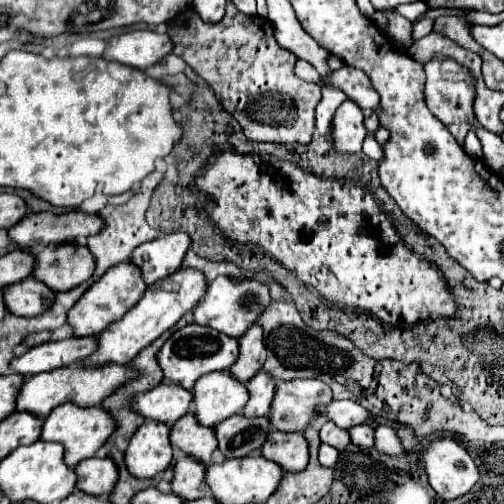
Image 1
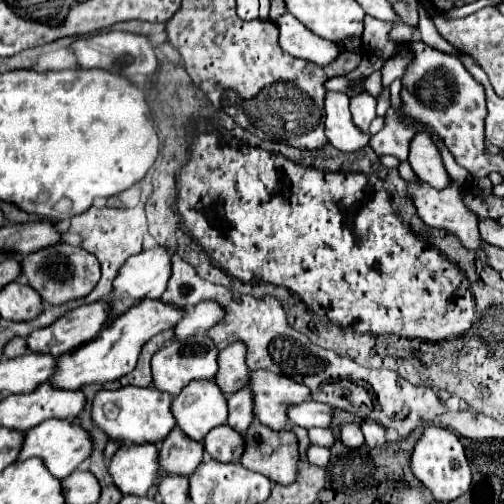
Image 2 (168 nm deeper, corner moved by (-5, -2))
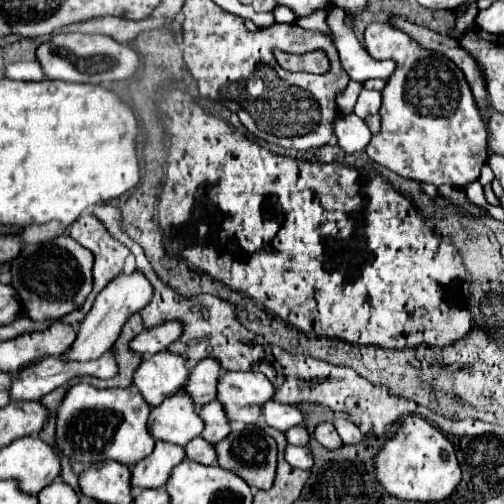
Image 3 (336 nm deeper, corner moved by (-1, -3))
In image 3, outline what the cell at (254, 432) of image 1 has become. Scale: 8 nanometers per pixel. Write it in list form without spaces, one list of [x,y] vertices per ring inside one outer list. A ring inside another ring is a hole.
[[[194,438],[192,442],[188,442],[184,446],[184,452],[186,452],[186,460],[192,460],[192,462],[198,462],[198,464],[216,464],[216,452],[214,452],[214,446],[208,446],[208,442],[204,442],[204,438]]]

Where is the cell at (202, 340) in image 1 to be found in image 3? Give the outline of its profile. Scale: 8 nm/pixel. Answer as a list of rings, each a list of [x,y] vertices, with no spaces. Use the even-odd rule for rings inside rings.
[[[158,352],[140,362],[134,372],[132,384],[140,390],[144,400],[154,408],[164,398],[178,394],[184,386],[184,378],[188,378],[190,370],[186,368],[186,358]]]

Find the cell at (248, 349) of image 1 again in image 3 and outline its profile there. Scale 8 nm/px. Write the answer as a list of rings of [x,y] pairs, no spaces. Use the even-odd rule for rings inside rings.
[[[204,358],[192,368],[182,390],[194,400],[196,408],[202,408],[204,404],[216,400],[218,376],[220,376],[220,364],[214,358]]]

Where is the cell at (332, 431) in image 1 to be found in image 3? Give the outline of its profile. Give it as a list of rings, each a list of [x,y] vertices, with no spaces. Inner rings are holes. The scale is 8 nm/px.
[[[292,426],[284,434],[286,434],[288,444],[294,444],[294,446],[306,446],[308,440],[310,440],[310,434],[304,426]]]

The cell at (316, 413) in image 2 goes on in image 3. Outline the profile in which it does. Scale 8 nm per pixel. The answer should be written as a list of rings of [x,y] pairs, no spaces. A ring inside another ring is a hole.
[[[268,400],[262,406],[262,418],[270,428],[276,428],[280,432],[288,430],[288,426],[302,424],[302,420],[304,420],[300,410],[296,410],[294,406],[288,406],[288,404],[278,404],[274,400]]]

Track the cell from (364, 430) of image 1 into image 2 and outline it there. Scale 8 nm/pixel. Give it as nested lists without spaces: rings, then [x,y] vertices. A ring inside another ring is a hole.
[[[350,423],[350,425],[342,425],[342,427],[340,427],[340,441],[342,441],[346,447],[356,449],[356,447],[364,445],[364,435],[362,435],[362,431],[358,429],[358,425]]]

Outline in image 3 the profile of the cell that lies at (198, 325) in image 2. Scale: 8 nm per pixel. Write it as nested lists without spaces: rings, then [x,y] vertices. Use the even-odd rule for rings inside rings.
[[[166,322],[162,326],[144,330],[130,340],[130,350],[140,356],[162,352],[170,342],[174,342],[180,336],[180,330],[182,326],[178,322]]]

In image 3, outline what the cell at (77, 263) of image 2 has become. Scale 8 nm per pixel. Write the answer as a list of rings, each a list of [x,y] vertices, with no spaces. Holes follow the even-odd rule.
[[[62,234],[44,244],[24,246],[22,252],[12,260],[10,286],[16,290],[22,302],[22,310],[34,322],[60,320],[64,314],[84,304],[92,292],[92,252],[80,246],[70,236]]]

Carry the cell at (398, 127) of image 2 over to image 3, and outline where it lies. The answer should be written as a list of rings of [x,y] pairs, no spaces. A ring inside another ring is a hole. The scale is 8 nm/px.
[[[370,24],[364,38],[372,58],[392,58],[398,64],[382,90],[382,130],[368,144],[368,156],[402,178],[422,184],[462,188],[478,180],[488,160],[488,134],[462,70],[454,62],[442,62],[394,26]]]

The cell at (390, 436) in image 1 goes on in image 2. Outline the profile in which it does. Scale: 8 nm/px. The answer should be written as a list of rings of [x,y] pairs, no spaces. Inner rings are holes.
[[[364,421],[360,425],[364,437],[366,437],[366,445],[368,447],[382,447],[386,445],[386,437],[384,437],[384,427],[378,425],[378,423],[370,423],[370,421]]]

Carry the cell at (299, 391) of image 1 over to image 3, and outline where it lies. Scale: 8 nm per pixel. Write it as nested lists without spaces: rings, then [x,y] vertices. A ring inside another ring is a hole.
[[[224,372],[218,378],[218,394],[216,400],[222,404],[226,418],[230,422],[244,422],[254,424],[260,418],[260,406],[272,400],[272,384],[260,372]]]

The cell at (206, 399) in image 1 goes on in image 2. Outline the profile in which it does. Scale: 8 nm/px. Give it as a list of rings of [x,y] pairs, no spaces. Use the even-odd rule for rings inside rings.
[[[196,379],[174,397],[172,415],[188,437],[202,441],[210,429],[228,421],[228,397],[214,381]]]

